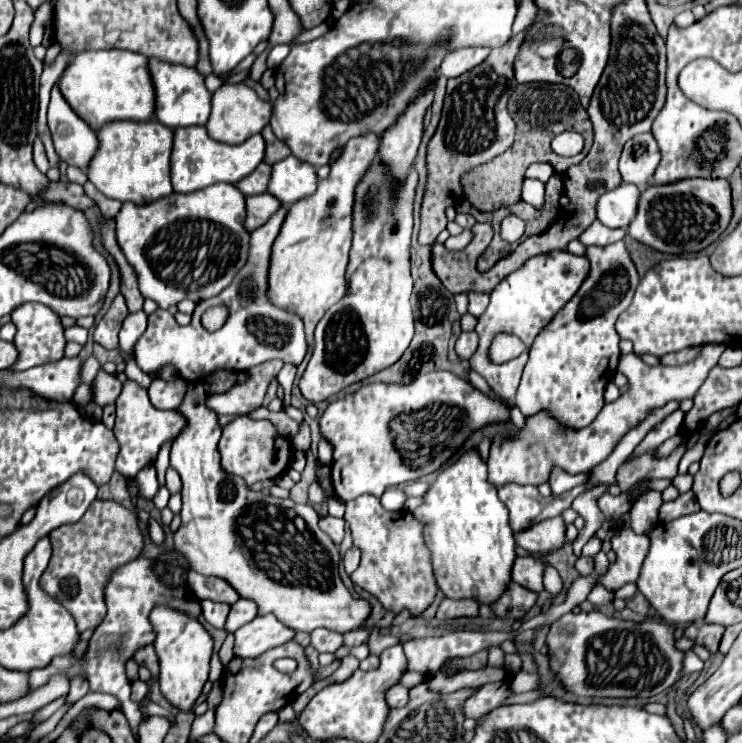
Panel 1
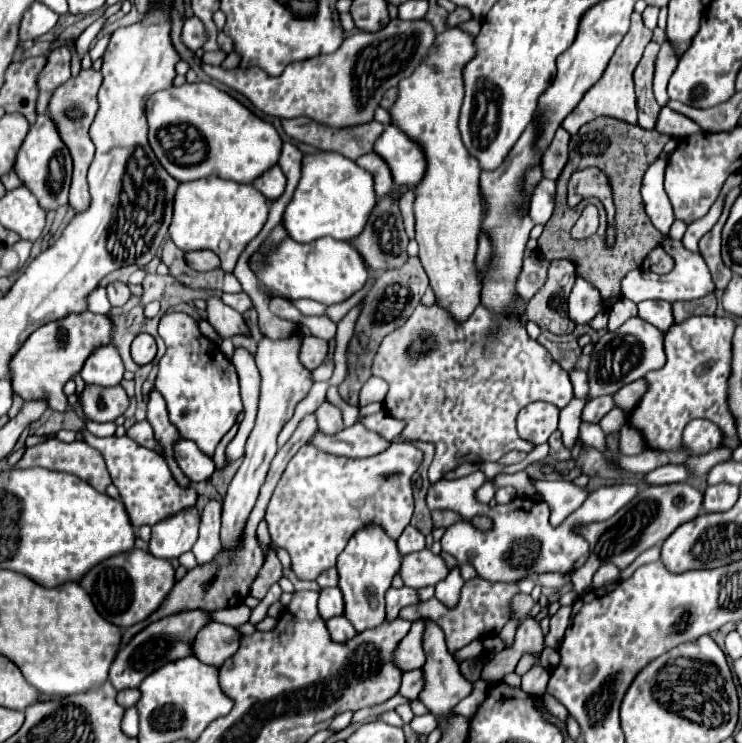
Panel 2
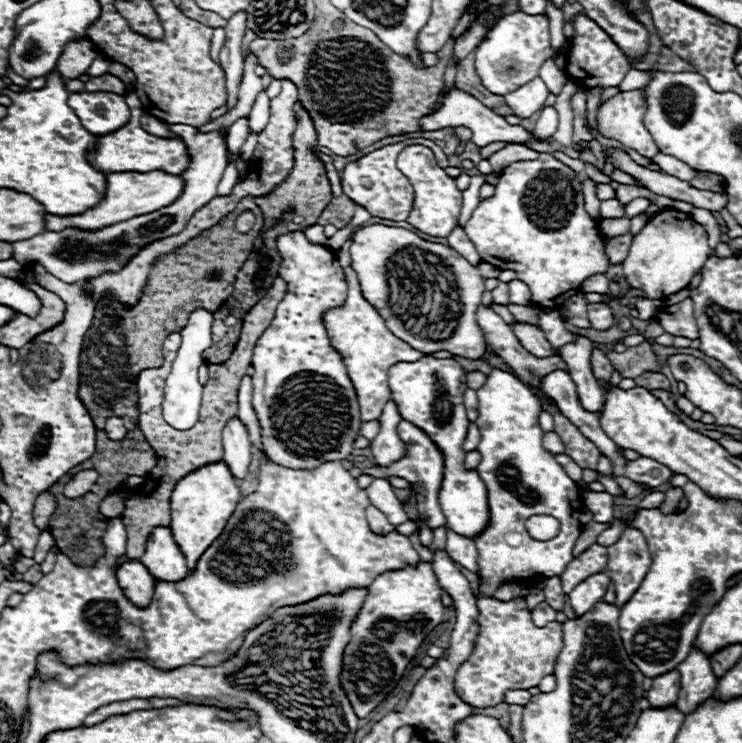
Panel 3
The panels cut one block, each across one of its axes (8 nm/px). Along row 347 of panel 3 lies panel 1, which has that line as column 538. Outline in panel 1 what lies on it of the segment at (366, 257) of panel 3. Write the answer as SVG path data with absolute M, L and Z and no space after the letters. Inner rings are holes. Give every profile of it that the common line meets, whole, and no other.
M706 344L696 360L682 366L648 366L636 354L620 356L617 371L626 375L629 388L612 404L604 404L596 420L586 428L566 428L562 422L554 420L550 412L536 412L526 418L524 428L514 436L496 436L490 446L488 456L488 478L494 486L506 482L516 484L534 484L540 486L550 480L554 468L562 468L568 474L588 472L598 466L610 452L616 448L618 438L622 438L634 424L640 424L646 418L646 412L662 408L670 400L694 398L698 388L704 384L708 372L716 366L720 354L726 350L724 344Z

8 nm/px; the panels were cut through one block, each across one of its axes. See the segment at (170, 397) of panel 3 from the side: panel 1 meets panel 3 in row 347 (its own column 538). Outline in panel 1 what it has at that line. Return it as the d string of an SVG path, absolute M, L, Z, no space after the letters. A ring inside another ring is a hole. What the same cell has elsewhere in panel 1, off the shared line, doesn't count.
M526 178L524 188L522 188L522 200L537 208L542 207L545 200L545 183L537 179Z

